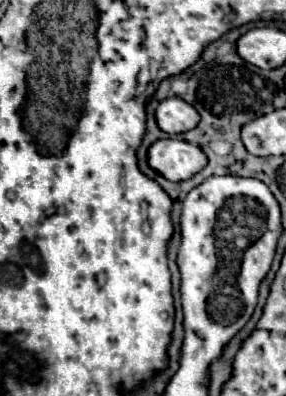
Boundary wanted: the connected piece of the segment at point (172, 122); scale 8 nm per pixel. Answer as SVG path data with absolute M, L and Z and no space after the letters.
M177 96L163 100L157 106L155 116L157 116L159 128L169 134L181 134L181 132L193 130L199 124L197 110Z

